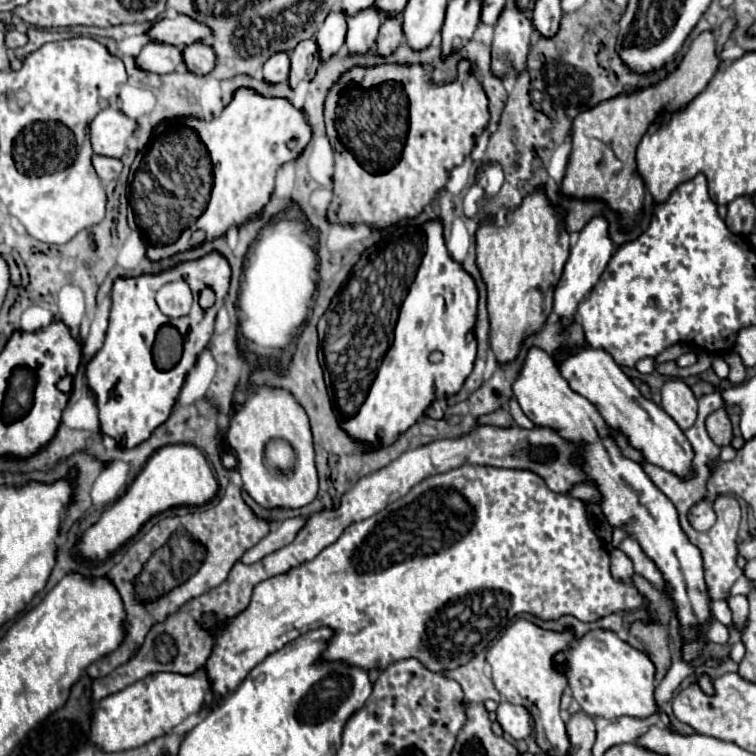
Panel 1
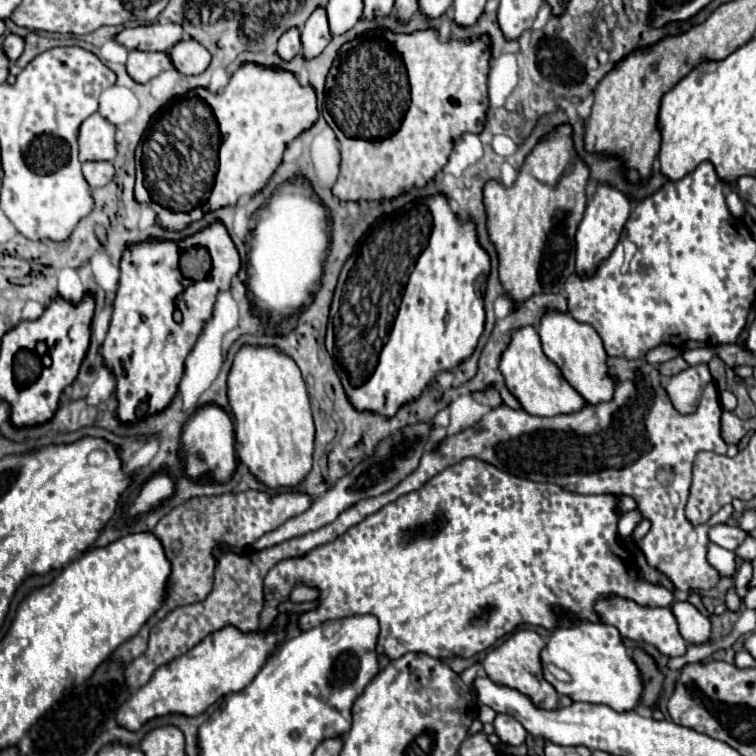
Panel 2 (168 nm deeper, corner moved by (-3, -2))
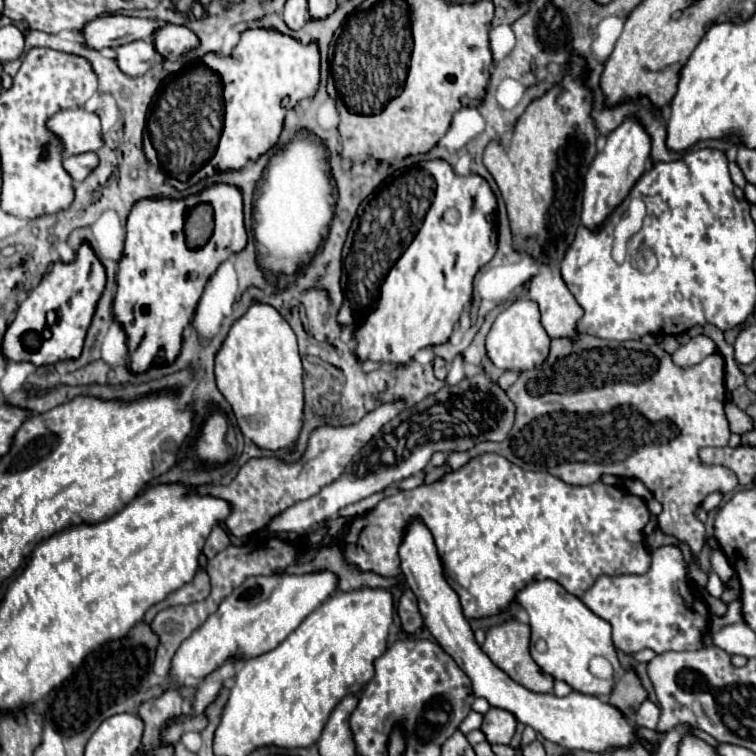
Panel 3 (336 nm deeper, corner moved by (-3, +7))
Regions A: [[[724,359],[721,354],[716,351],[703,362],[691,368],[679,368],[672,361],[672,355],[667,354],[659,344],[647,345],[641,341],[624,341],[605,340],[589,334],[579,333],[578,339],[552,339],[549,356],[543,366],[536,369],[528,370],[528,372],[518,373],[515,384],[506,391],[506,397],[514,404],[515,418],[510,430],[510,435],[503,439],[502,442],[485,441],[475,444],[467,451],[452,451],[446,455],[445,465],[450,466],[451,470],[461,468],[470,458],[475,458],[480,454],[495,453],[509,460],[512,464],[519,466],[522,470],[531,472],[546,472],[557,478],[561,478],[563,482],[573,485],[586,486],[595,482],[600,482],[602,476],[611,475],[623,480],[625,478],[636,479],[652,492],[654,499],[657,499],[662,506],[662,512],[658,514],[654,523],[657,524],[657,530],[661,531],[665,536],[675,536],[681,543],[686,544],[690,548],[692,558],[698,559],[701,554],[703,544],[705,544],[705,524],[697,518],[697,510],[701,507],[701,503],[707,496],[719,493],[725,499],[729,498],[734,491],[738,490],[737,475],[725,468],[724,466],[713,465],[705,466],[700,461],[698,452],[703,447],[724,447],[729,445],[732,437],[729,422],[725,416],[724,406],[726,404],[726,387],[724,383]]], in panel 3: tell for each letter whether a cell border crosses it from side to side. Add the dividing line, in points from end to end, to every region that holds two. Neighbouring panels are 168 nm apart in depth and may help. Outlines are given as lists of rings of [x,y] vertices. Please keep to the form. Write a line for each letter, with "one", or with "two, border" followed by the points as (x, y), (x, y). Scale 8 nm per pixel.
A: one

